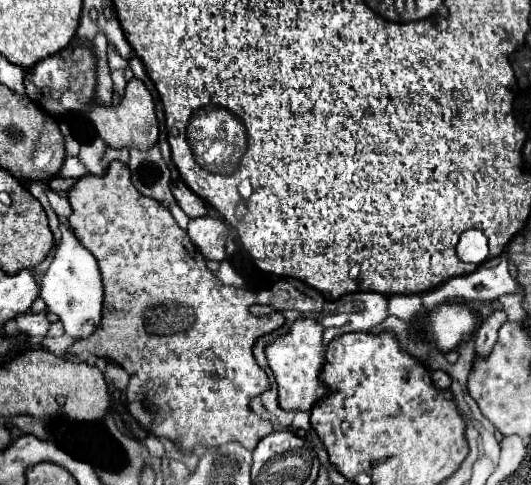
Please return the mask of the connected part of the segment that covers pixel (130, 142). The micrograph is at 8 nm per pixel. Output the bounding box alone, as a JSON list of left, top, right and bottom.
[88,79,158,151]

